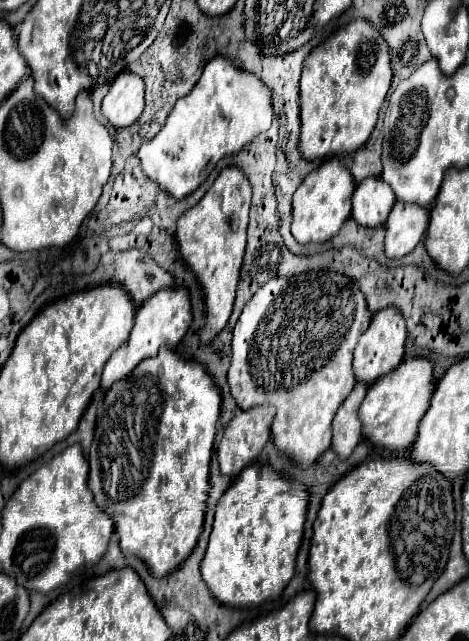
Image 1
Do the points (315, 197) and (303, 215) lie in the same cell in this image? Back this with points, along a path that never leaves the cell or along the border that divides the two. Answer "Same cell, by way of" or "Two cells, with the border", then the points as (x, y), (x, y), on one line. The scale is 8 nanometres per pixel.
Same cell, by way of (310, 206)

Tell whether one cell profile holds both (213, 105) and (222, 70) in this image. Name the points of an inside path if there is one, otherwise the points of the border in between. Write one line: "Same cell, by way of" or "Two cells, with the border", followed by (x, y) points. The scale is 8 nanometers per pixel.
Same cell, by way of (213, 101), (216, 97)

